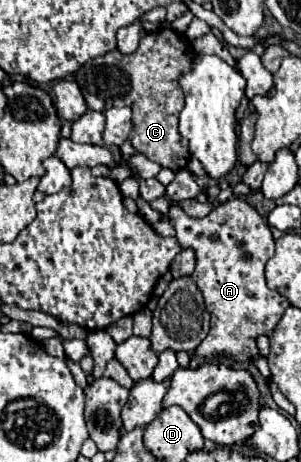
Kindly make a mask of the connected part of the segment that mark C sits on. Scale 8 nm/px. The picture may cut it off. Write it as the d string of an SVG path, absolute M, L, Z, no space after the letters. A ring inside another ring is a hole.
M175 30L149 32L133 54L111 50L83 64L75 72L75 82L91 110L105 110L105 106L129 106L133 110L135 132L131 144L149 160L173 172L189 162L189 144L177 130L179 112L183 110L183 90L179 88L179 74L187 72L193 60L191 44Z

